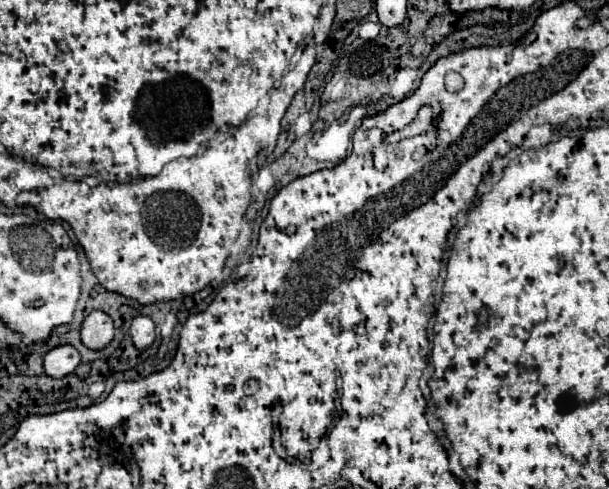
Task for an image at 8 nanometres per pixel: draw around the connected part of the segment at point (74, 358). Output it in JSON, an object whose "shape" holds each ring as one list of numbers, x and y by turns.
{"shape":[[62,345,62,347,56,347,46,353,44,373,50,377,66,377,66,375,74,373,78,363,80,363,80,353,76,351,76,347]]}

